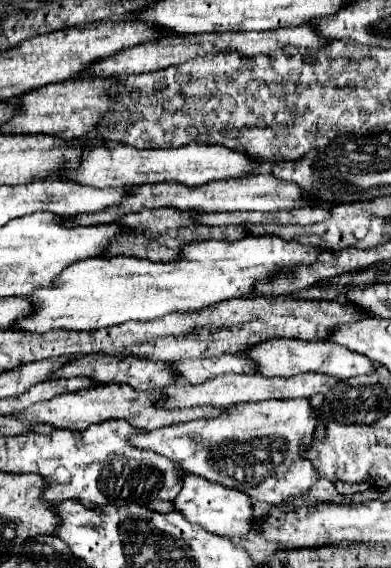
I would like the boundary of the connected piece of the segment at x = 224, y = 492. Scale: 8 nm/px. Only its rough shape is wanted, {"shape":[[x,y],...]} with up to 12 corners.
{"shape":[[187,474],[173,502],[189,522],[227,538],[255,528],[245,492]]}

